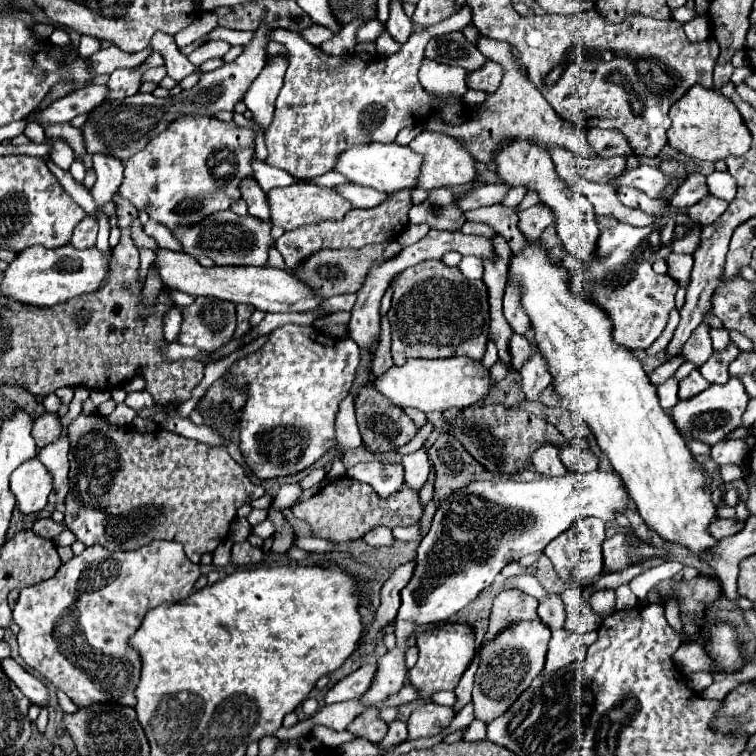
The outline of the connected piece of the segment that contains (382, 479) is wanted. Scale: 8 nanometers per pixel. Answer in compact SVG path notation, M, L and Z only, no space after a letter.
M358 463L346 471L346 477L368 483L380 497L390 497L404 483L404 469L400 463Z

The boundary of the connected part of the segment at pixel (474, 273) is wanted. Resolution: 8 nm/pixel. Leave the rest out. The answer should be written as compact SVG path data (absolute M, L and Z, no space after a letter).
M464 257L458 267L462 273L466 273L468 279L482 279L484 267L482 267L482 261L478 257Z

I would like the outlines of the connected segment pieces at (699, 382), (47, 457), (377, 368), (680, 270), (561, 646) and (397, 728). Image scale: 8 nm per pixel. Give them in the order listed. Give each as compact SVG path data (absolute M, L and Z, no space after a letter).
M694 369L684 381L680 381L680 399L692 399L694 395L698 395L700 391L706 391L706 387L710 387L712 383L708 383L698 369Z
M64 435L38 451L38 459L46 465L46 469L50 471L54 479L54 487L48 497L48 503L52 505L62 503L68 495L68 467L70 467L68 465L68 447L70 443L68 443L68 437Z
M384 315L381 317L380 341L372 363L372 373L376 377L385 373L394 364L390 348L391 327L387 315Z
M668 255L666 263L668 263L670 277L674 277L686 289L690 283L690 271L694 265L692 255Z
M564 629L552 633L552 641L548 647L546 657L546 669L544 671L556 671L560 667L566 667L576 661L584 661L588 647L582 643L580 635L568 633Z
M392 721L390 729L386 733L386 737L378 743L380 749L390 749L394 745L400 745L408 739L408 731L406 731L406 723L404 721Z

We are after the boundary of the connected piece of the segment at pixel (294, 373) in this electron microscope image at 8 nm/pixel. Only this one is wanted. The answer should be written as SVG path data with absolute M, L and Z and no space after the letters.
M286 323L268 335L268 341L254 353L232 363L224 379L248 395L240 415L240 451L246 465L258 479L274 479L300 473L314 465L326 451L338 447L336 413L350 393L360 363L360 347L350 339L336 339L320 333L312 325Z

